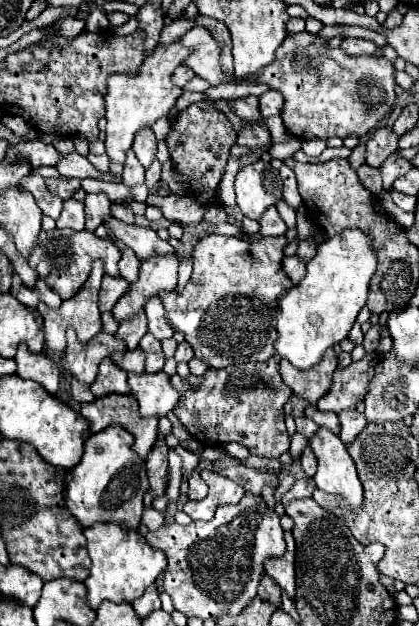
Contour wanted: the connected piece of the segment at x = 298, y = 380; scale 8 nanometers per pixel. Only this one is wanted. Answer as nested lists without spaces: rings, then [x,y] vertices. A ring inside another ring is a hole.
[[[329,351],[325,355],[325,359],[309,371],[297,371],[289,361],[283,359],[281,361],[281,379],[285,381],[285,385],[291,387],[293,395],[307,399],[315,407],[317,401],[329,391],[335,369],[337,369],[337,357],[333,355],[333,351]]]

